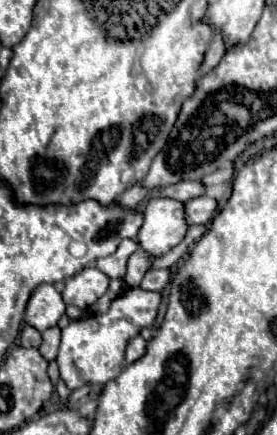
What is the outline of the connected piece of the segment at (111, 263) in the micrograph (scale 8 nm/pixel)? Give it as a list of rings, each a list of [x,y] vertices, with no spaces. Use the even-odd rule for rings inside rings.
[[[123,239],[117,247],[115,253],[97,259],[97,267],[111,279],[115,277],[125,277],[125,267],[127,267],[127,259],[129,255],[137,249],[139,245],[133,239]]]

